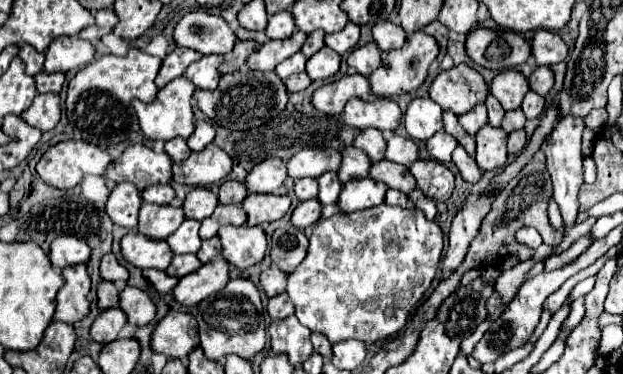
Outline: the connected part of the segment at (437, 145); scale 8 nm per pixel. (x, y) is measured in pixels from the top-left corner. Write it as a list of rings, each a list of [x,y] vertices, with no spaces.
[[[439,131],[435,133],[429,141],[427,141],[427,151],[429,155],[435,159],[435,161],[441,161],[441,163],[449,163],[451,161],[451,153],[453,149],[457,147],[457,141],[445,133],[445,131]]]

